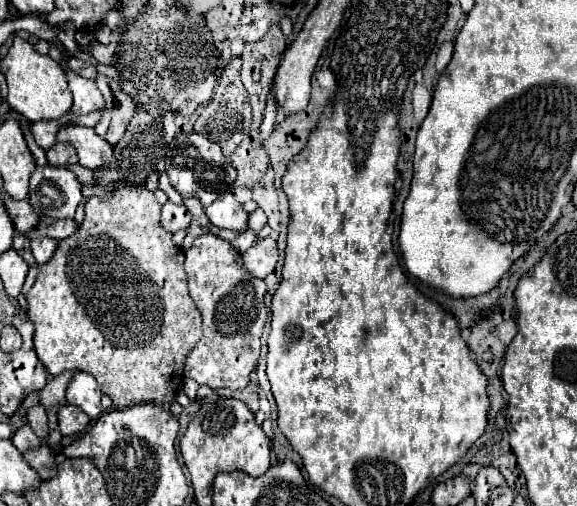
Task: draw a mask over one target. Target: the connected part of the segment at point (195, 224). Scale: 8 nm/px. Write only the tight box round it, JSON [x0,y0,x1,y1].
[183,197,223,249]

